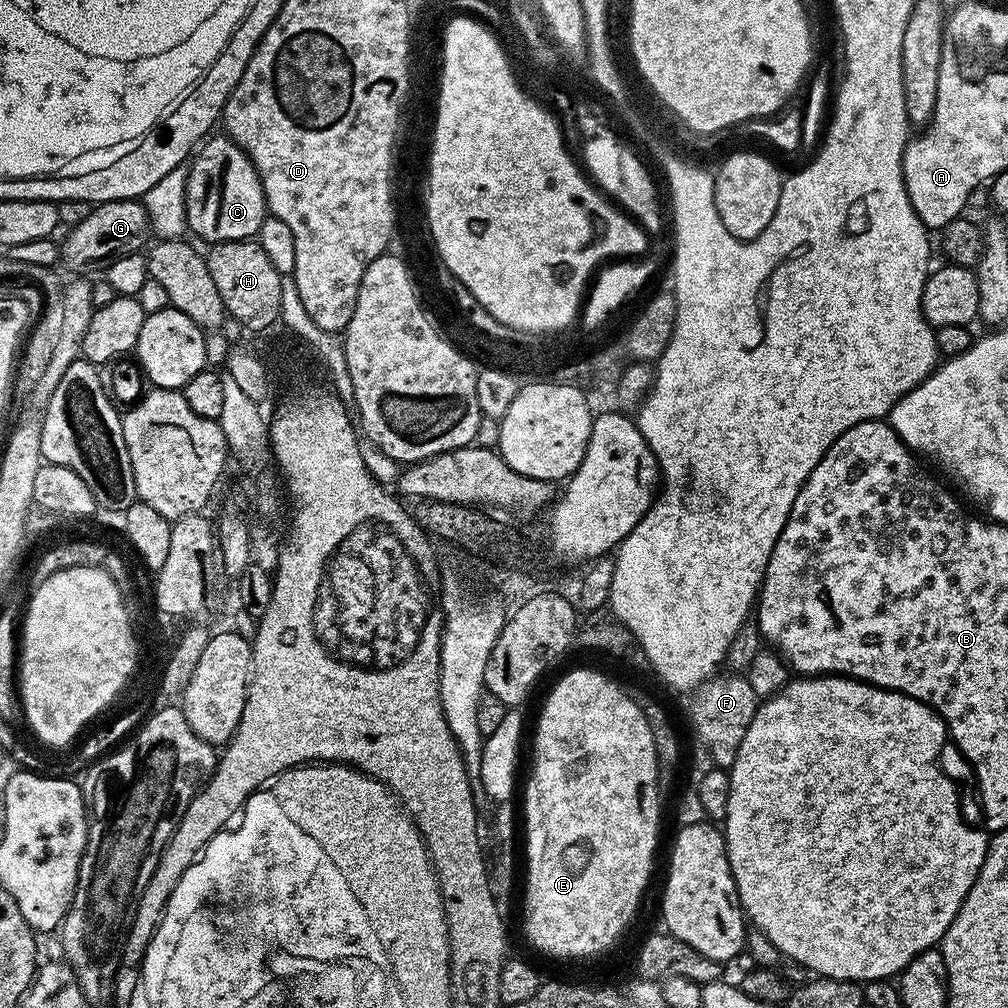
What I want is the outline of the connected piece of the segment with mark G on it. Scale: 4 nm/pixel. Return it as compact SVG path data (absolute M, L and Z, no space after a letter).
M139 199L98 204L91 209L88 217L67 229L68 237L64 244L62 240L59 245L60 260L72 268L88 268L99 260L111 262L117 256L140 252L149 243L148 232L150 236L149 212Z

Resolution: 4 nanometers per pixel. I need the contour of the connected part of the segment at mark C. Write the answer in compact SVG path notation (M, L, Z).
M227 135L215 136L199 145L190 160L192 168L187 169L188 228L207 242L252 240L259 233L266 215L260 175L243 148L238 147Z

